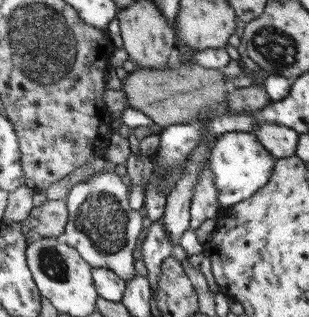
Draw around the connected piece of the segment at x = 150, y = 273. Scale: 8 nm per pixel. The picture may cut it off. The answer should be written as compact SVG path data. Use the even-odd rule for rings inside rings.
M161 218L153 223L147 223L146 234L142 236L139 251L141 267L150 281L153 292L159 279L161 261L172 253L171 243L167 240Z

